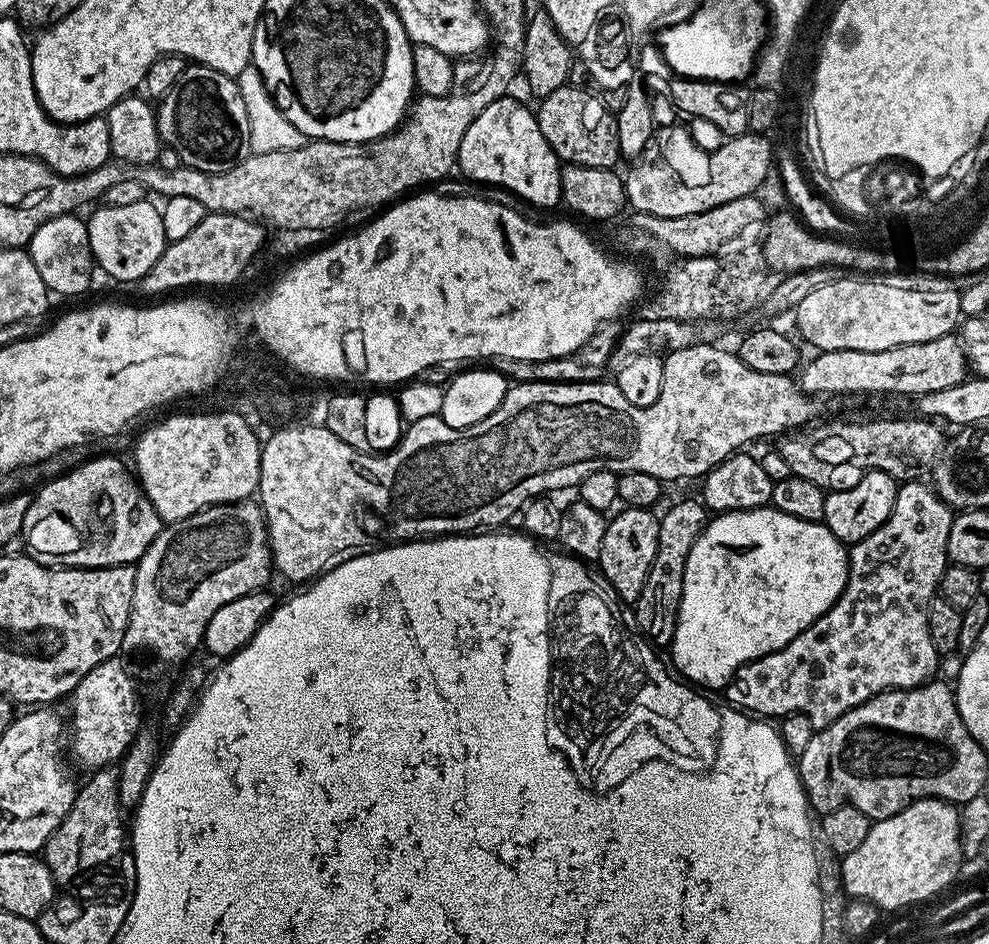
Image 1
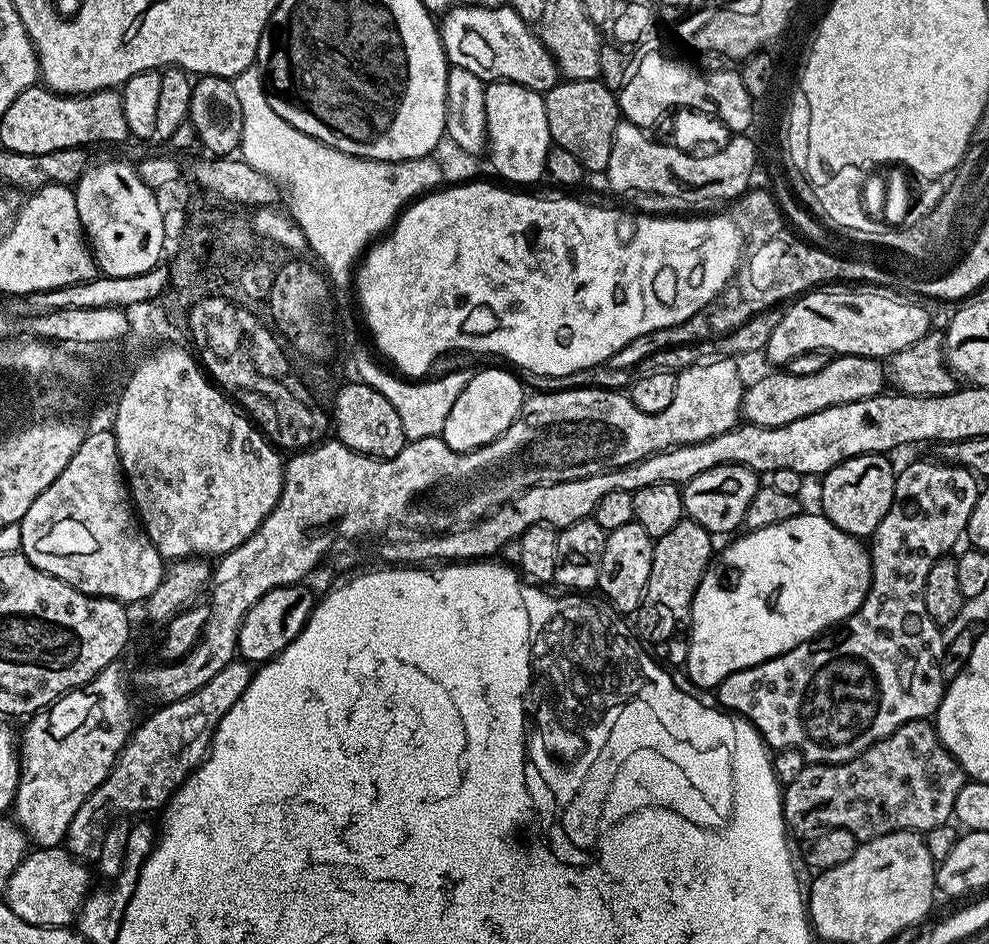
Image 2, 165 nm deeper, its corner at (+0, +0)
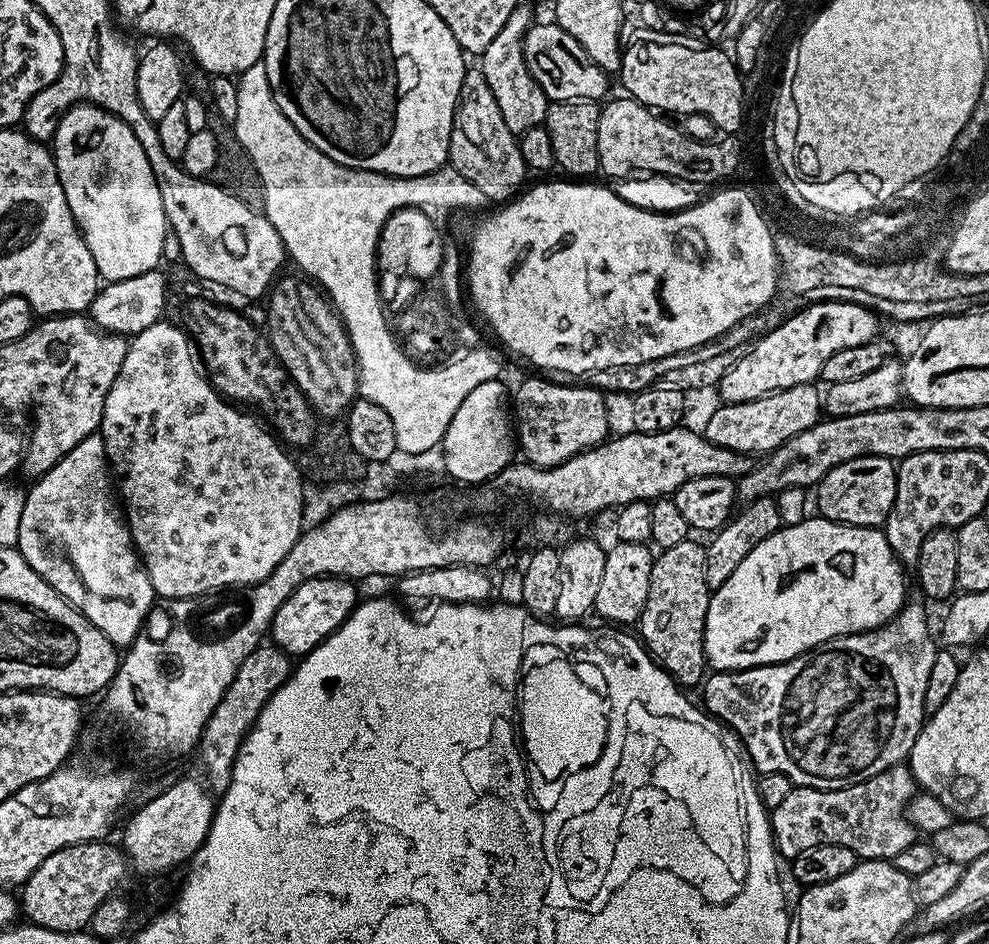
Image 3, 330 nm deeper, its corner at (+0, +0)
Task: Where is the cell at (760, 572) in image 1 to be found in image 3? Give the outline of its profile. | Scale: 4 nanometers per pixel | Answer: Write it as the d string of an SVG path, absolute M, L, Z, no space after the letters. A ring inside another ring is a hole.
M819 514L812 515L797 524L783 525L777 532L770 534L762 542L758 542L758 546L754 546L754 550L750 550L750 554L746 554L746 558L738 562L738 570L734 570L734 574L730 574L730 578L726 578L726 582L722 582L722 586L712 592L706 614L704 659L713 669L721 672L734 672L741 668L757 668L760 664L784 664L828 640L839 636L849 636L855 632L869 632L871 628L880 628L887 620L893 620L904 607L906 603L906 597L904 597L905 569L890 550L890 542L886 542L883 531L880 528L859 528L853 524L839 524Z

